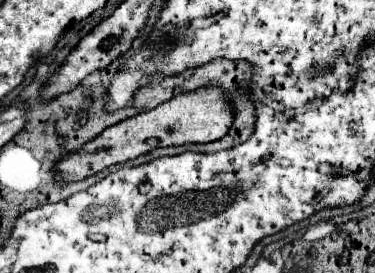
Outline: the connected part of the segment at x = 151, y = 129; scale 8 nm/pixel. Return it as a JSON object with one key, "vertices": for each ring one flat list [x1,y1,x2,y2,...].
{"vertices":[[208,87,208,91,192,91,192,95,178,95,176,99,170,99,168,103,162,103,160,107,148,113,138,113,130,119,124,119,108,127,106,131,102,131,98,137,94,137,80,149,62,157,54,165,56,179,74,183,90,175,96,175,110,165,126,163,158,147,172,147,172,145,186,145,186,143,210,143,210,141,222,139,228,133,232,119,234,115,232,115,230,103,226,101,222,91,212,91,212,87]]}

